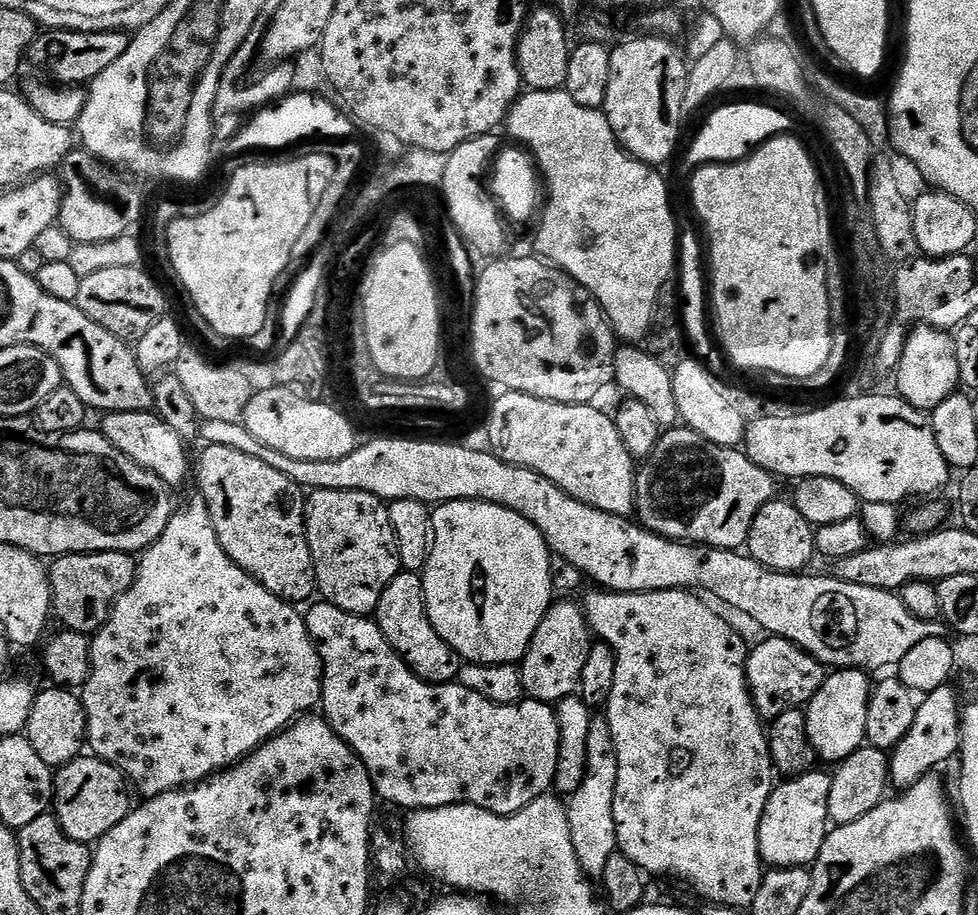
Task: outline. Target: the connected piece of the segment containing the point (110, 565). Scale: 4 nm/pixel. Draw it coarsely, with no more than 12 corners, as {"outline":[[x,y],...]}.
{"outline":[[71,552],[48,568],[52,610],[95,634],[132,588],[131,552]]}

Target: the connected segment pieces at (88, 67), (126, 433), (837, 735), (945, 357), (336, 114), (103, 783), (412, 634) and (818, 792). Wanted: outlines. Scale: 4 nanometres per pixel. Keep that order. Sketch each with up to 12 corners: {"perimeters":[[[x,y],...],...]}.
{"perimeters":[[[44,30],[26,53],[60,86],[88,86],[132,36]],[[155,411],[110,412],[105,438],[169,486],[190,476],[185,441]],[[832,670],[806,705],[808,744],[841,762],[865,747],[874,687]],[[915,325],[895,391],[931,412],[959,387],[951,333]],[[289,94],[235,133],[234,151],[348,136],[335,103]],[[81,754],[55,773],[54,815],[92,846],[130,811],[128,781]],[[401,571],[374,613],[386,642],[431,684],[462,661],[434,630],[421,573]],[[832,776],[773,787],[758,830],[769,869],[808,868],[830,831]]]}

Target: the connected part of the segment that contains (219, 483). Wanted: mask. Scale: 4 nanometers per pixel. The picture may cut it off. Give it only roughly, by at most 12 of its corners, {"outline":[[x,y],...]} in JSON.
{"outline":[[207,445],[194,480],[228,557],[270,594],[311,601],[306,496]]}

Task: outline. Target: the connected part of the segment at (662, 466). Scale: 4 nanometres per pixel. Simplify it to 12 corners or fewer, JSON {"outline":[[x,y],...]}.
{"outline":[[693,428],[659,433],[634,516],[740,550],[774,477]]}

